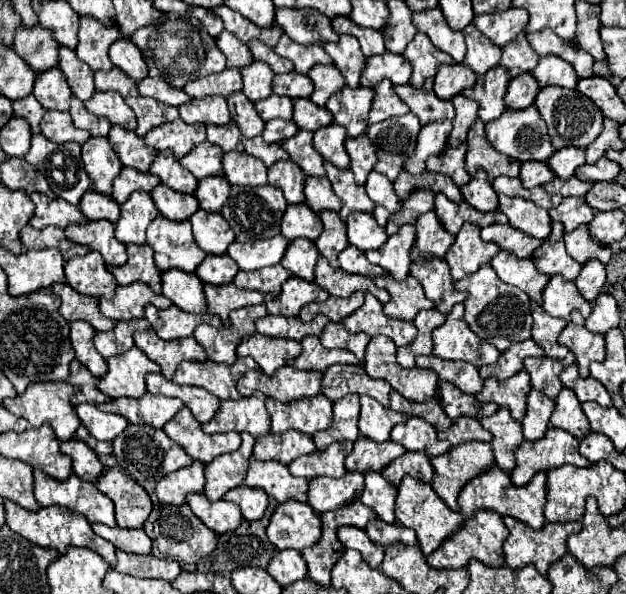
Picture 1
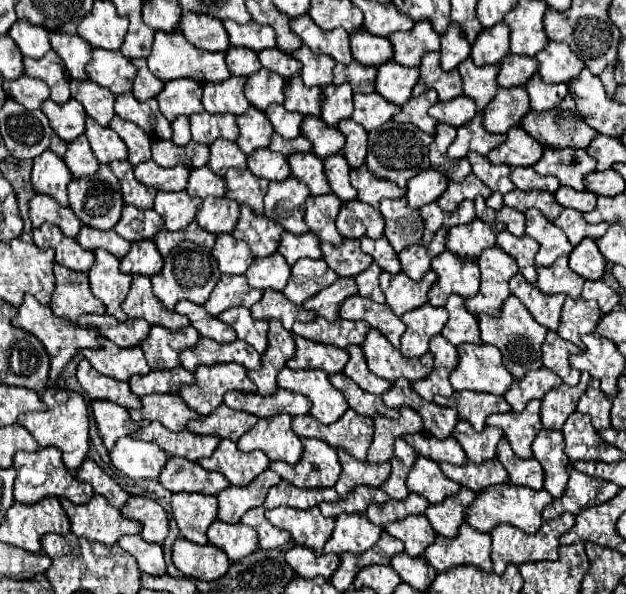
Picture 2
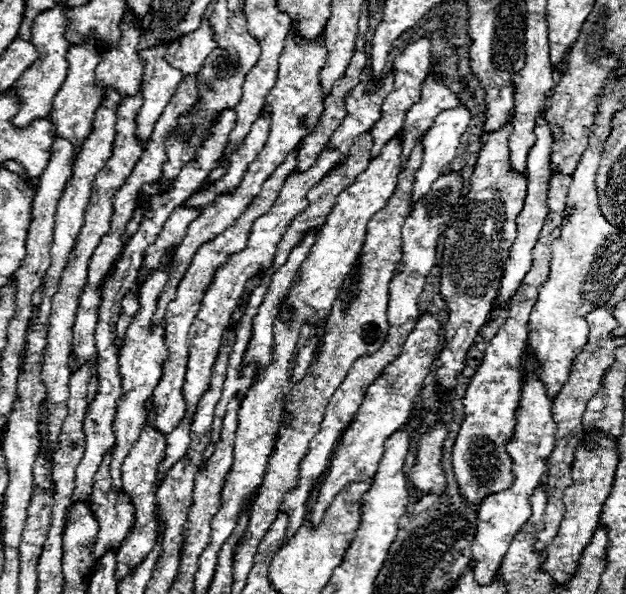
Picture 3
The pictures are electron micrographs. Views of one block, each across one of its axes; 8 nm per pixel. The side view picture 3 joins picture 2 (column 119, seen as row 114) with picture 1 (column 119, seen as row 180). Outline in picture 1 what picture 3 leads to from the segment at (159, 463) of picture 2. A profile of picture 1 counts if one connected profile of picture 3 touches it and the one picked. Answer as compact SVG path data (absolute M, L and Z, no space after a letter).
M78 404L78 406L74 406L74 410L80 416L82 424L98 440L112 442L128 426L128 420L124 420L124 416L110 414L110 412L106 414L102 410L98 410L94 404Z

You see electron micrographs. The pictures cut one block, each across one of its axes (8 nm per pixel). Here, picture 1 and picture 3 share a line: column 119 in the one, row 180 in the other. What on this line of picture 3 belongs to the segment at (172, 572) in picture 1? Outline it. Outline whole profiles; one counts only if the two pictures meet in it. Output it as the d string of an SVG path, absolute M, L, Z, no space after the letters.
M552 176L550 190L548 190L548 216L542 226L540 238L534 248L534 262L524 276L520 290L508 304L508 320L500 326L498 334L490 340L484 360L480 368L476 370L474 378L468 384L466 396L462 400L464 404L464 420L460 424L456 442L452 446L452 472L456 476L460 494L464 500L468 500L470 506L478 508L482 500L494 492L508 490L514 482L512 474L512 458L506 452L506 444L514 436L516 426L516 410L520 404L520 392L522 392L522 376L520 376L520 360L526 348L526 328L530 320L530 312L538 300L538 288L548 280L550 272L550 260L552 250L550 246L560 238L560 226L562 226L562 212L566 208L566 196L570 188L572 176Z

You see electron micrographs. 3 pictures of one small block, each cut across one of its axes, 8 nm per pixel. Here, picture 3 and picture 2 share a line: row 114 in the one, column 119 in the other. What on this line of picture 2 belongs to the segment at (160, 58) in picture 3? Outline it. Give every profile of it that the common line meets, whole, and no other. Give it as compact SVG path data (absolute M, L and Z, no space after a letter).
M90 116L86 118L86 136L98 162L110 164L112 160L126 160L128 152L120 136L112 132L112 128L102 128L100 124L96 124L96 120L92 120Z

